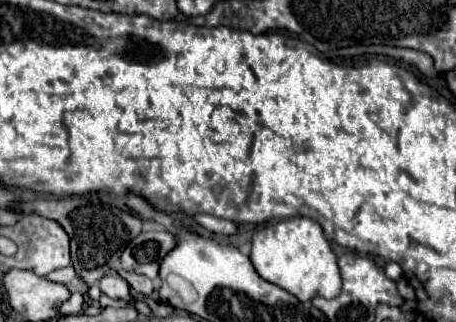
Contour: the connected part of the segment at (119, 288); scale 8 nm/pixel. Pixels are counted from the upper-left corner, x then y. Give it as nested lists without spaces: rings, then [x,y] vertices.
[[[110,274],[110,276],[104,276],[100,282],[98,282],[102,294],[106,294],[108,298],[128,298],[130,296],[130,286],[124,278],[120,278],[118,274]]]

